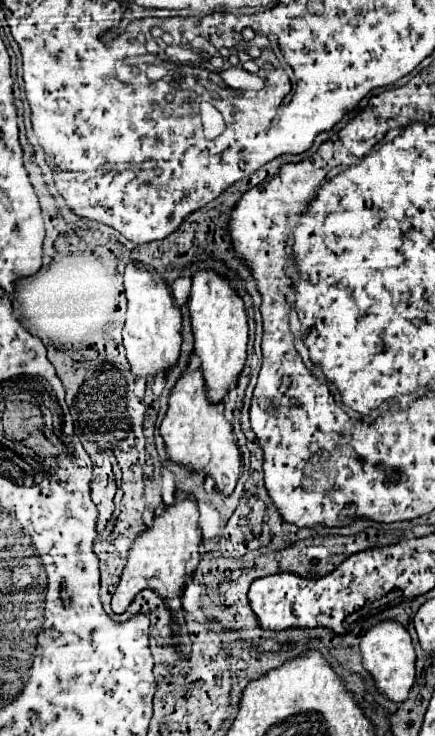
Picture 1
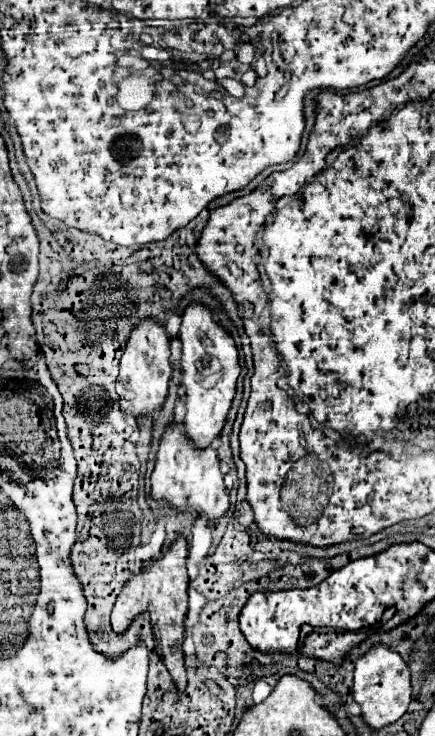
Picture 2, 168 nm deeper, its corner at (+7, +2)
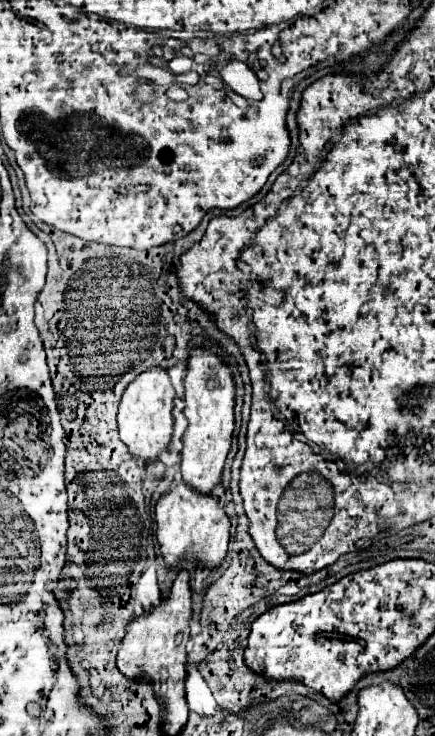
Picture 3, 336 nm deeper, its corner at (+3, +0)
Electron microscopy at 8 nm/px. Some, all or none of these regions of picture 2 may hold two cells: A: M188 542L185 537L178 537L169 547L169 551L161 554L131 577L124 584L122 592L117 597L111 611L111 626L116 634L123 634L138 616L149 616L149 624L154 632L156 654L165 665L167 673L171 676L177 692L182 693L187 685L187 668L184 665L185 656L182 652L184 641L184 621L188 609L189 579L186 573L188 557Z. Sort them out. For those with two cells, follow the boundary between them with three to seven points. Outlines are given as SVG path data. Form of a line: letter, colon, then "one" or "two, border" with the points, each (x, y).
A: one

